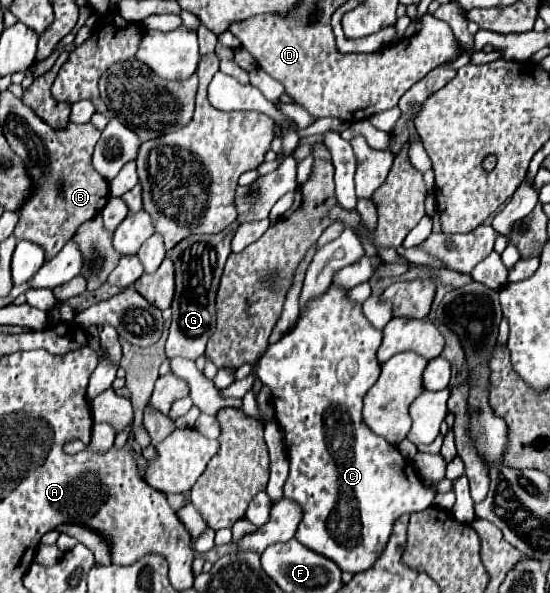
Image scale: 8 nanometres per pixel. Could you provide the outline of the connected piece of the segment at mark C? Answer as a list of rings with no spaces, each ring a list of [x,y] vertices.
[[[330,286],[320,300],[314,300],[304,312],[300,312],[298,322],[288,336],[282,336],[282,340],[268,346],[258,370],[252,370],[246,378],[220,390],[222,398],[242,398],[246,390],[253,388],[255,374],[258,374],[260,382],[270,386],[276,420],[284,432],[290,460],[284,498],[294,500],[302,508],[296,538],[306,548],[334,560],[340,570],[352,574],[366,570],[366,566],[380,556],[398,516],[420,512],[432,506],[436,498],[436,488],[422,482],[414,466],[398,452],[398,448],[372,434],[362,422],[362,396],[380,376],[380,364],[376,360],[380,342],[382,332],[372,328],[364,318],[362,306],[346,300],[344,290]]]

